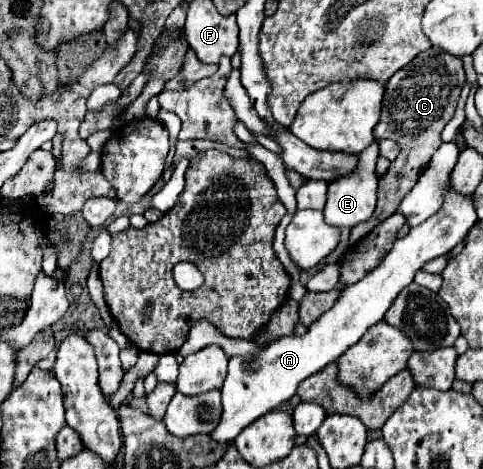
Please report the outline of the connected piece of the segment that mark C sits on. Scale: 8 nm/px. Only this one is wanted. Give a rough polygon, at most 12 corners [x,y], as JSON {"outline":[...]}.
{"outline":[[441,49],[387,81],[375,137],[403,151],[351,245],[393,215],[441,145],[465,73]]}

